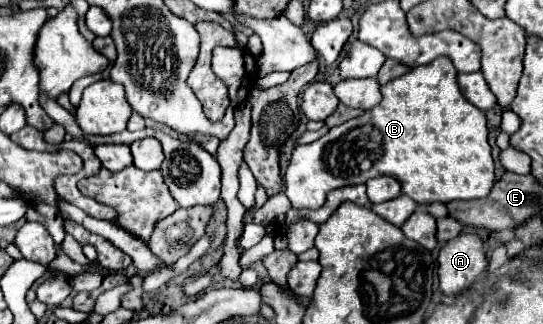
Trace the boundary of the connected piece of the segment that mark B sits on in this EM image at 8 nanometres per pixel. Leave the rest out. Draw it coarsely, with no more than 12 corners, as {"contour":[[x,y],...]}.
{"contour":[[450,57],[292,151],[316,211],[388,173],[418,205],[486,197],[486,117]]}

